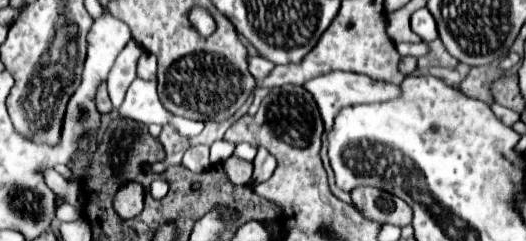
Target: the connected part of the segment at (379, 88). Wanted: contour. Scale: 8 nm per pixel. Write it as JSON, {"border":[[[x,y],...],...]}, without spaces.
{"border":[[[331,72],[331,74],[323,74],[319,78],[313,78],[305,84],[305,88],[313,94],[317,106],[319,106],[319,112],[325,120],[325,130],[329,132],[331,126],[333,126],[333,118],[337,116],[337,112],[343,108],[343,106],[349,106],[349,104],[363,104],[363,102],[387,102],[387,100],[393,100],[401,94],[401,88],[395,86],[395,84],[387,84],[387,82],[379,82],[379,80],[371,80],[367,76],[361,76],[361,74],[353,74],[353,72],[347,72],[347,74],[339,74],[339,72]]]}

